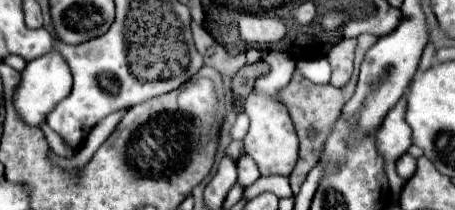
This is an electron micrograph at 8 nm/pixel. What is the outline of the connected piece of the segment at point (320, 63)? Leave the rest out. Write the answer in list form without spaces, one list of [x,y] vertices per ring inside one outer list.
[[[325,57],[296,61],[296,70],[301,76],[307,76],[315,84],[327,84],[331,78],[331,66]]]

